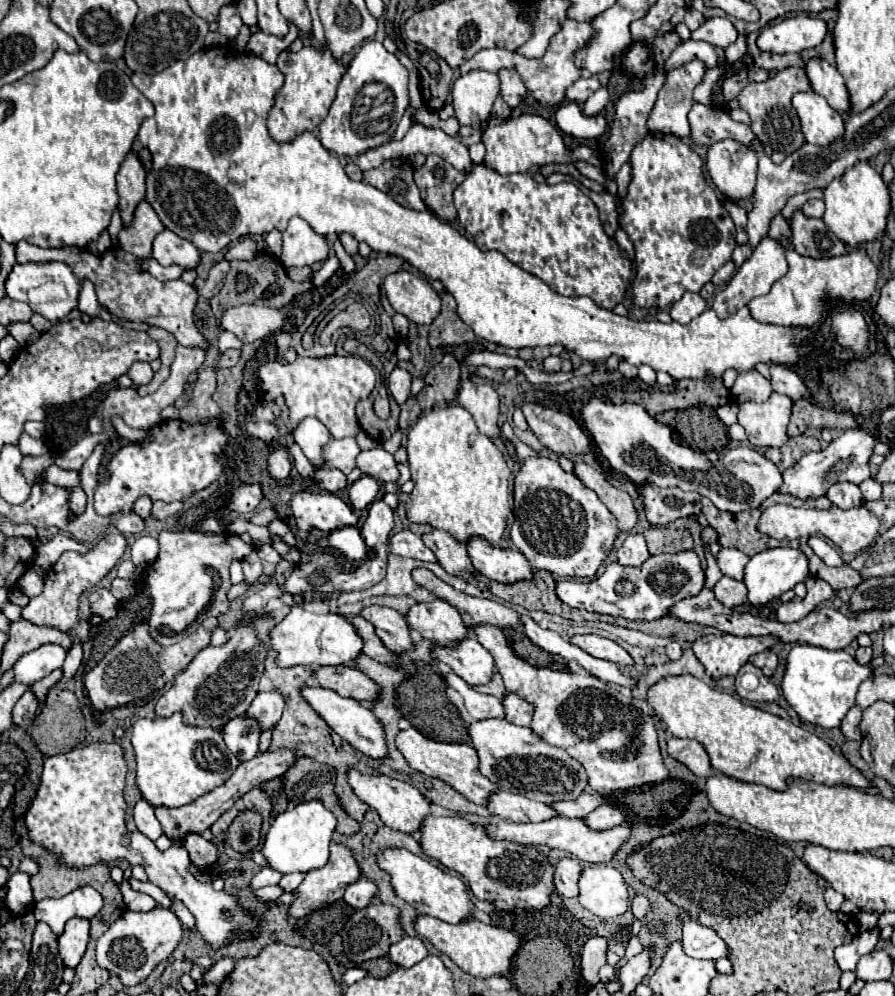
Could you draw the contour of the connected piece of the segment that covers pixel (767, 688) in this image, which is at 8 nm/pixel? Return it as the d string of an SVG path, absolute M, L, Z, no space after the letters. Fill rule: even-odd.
M746 663L746 665L740 669L740 673L736 675L736 693L738 693L742 699L758 701L758 703L776 703L776 701L778 701L778 689L776 689L776 685L770 683L768 677L766 677L758 667L754 667L752 663ZM744 671L752 671L752 673L758 675L758 679L760 679L758 689L754 689L754 691L746 691L746 689L740 687L740 677L742 677Z

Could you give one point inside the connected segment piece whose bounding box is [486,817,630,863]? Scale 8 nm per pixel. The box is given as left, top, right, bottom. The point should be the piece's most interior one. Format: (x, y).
(573, 835)

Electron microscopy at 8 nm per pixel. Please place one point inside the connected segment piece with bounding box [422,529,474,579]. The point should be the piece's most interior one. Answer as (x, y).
(452, 555)

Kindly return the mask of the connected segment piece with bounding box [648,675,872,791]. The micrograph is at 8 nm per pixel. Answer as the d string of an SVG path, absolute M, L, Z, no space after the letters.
M692 675L670 677L648 691L648 705L674 737L700 741L714 765L728 777L760 783L776 791L788 789L788 779L806 779L828 787L844 785L866 789L872 783L842 753L836 753L824 739L794 723L746 705L728 693L710 689Z

